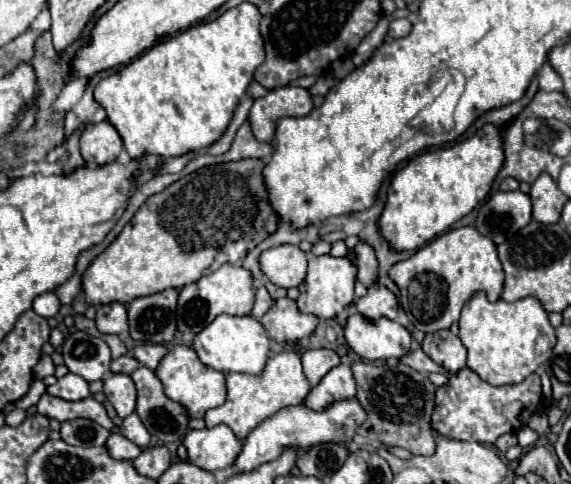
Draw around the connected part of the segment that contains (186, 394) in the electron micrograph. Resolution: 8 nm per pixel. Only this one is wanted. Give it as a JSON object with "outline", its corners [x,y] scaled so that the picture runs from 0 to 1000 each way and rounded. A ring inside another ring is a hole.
{"outline":[[[301,715],[294,736],[287,736],[280,756],[273,760],[273,773],[287,793],[291,818],[308,826],[312,835],[319,835],[329,847],[333,864],[357,864],[357,855],[368,843],[378,843],[378,839],[396,831],[396,789],[392,789],[396,781],[392,781],[392,773],[354,752],[350,740],[343,736],[343,727],[329,715]]]}

